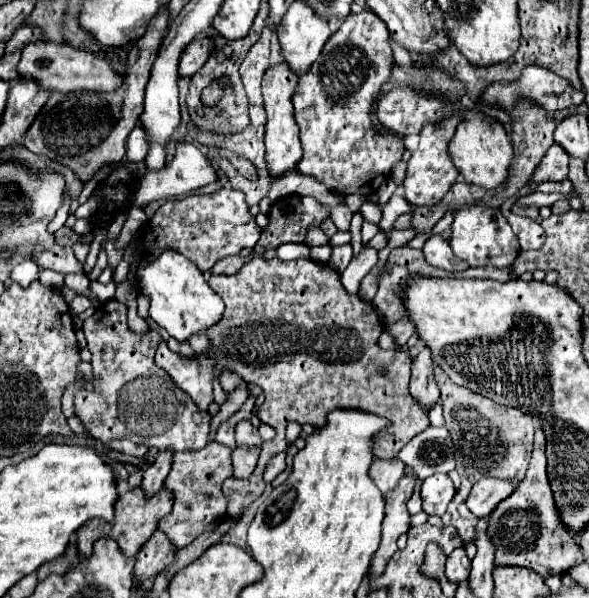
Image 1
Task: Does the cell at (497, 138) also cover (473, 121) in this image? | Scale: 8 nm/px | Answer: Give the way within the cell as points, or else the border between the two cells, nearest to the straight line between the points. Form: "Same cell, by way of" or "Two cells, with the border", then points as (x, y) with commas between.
Same cell, by way of (495, 138)

